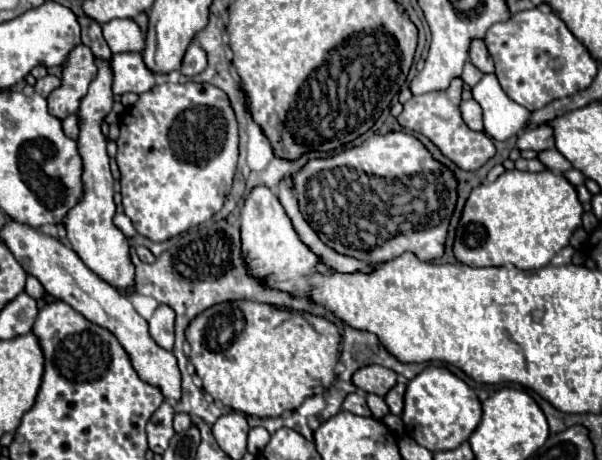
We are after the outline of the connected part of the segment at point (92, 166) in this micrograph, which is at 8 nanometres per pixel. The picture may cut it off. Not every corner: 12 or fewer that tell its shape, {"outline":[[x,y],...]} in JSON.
{"outline":[[112,70],[80,104],[84,196],[66,220],[72,250],[106,284],[134,294],[130,240],[116,212],[106,138]]}

